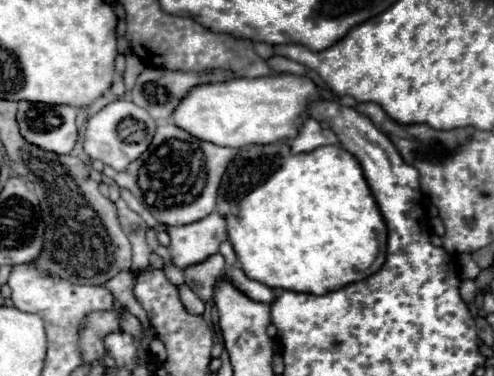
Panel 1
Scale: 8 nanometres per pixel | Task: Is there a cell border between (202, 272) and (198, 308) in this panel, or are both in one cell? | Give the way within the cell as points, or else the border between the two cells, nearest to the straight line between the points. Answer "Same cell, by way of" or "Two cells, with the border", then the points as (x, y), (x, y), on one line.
Two cells, with the border (186, 283), (198, 295), (198, 298), (200, 298), (200, 300), (202, 300), (202, 302), (205, 303)

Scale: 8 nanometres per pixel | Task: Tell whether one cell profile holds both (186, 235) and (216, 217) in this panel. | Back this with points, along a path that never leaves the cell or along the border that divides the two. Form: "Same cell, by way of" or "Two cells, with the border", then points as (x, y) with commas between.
Same cell, by way of (200, 227)

